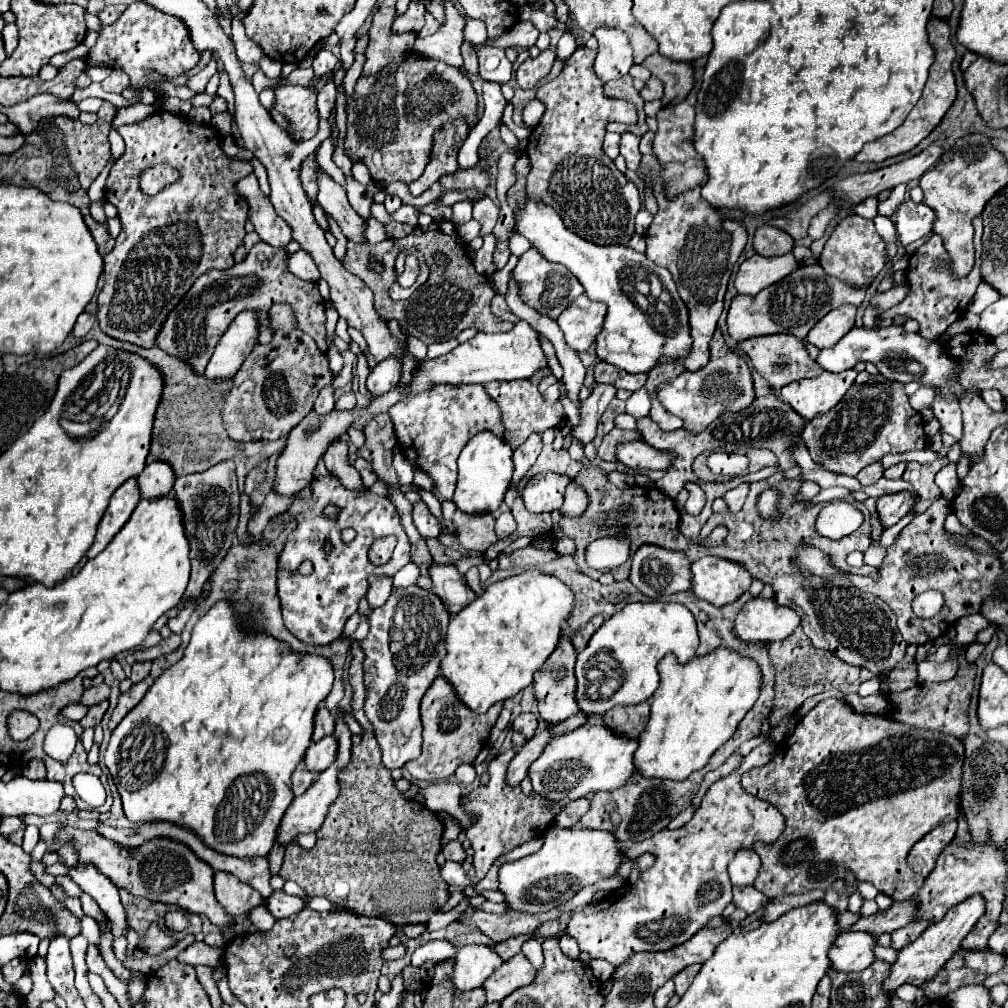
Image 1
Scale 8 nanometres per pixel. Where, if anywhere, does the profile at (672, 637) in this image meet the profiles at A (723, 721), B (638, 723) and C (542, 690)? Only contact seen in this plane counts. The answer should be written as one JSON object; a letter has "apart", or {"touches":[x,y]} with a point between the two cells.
{"A":{"touches":[659,673]},"B":{"touches":[624,704]},"C":{"touches":[576,683]}}

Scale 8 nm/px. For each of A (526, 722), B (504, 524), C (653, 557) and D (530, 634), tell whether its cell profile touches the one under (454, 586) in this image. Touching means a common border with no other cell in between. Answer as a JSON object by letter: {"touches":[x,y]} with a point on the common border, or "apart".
{"A":"apart","B":"apart","C":"apart","D":{"touches":[465,606]}}

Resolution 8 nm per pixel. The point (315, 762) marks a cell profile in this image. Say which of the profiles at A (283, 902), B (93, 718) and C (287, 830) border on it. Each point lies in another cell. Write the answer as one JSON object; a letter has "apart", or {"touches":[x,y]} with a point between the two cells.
{"A":"apart","B":"apart","C":{"touches":[335,755]}}

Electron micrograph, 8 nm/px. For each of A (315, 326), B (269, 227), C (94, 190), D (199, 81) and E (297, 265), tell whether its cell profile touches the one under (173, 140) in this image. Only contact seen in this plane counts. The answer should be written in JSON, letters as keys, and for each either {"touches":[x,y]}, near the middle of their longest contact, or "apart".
{"A":{"touches":[186,293]},"B":{"touches":[241,195]},"C":{"touches":[107,178]},"D":"apart","E":"apart"}

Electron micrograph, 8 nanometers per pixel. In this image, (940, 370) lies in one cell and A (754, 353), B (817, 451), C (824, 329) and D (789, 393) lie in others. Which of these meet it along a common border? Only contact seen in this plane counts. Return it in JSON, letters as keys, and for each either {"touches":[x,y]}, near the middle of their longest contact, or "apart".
{"A":{"touches":[819,365]},"B":{"touches":[890,379]},"C":{"touches":[838,340]},"D":{"touches":[839,371]}}

